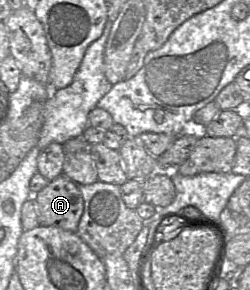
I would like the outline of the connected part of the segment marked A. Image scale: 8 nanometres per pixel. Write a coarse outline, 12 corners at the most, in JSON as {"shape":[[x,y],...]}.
{"shape":[[61,175],[33,199],[40,226],[76,232],[84,200]]}

